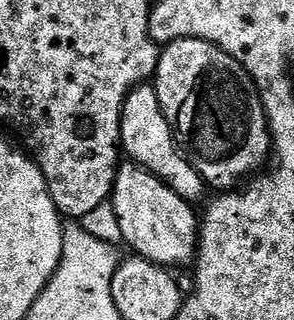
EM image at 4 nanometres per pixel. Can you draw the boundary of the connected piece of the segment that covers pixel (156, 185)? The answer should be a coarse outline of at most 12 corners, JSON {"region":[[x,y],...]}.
{"region":[[132,162],[111,205],[136,255],[194,259],[199,216],[171,186]]}

